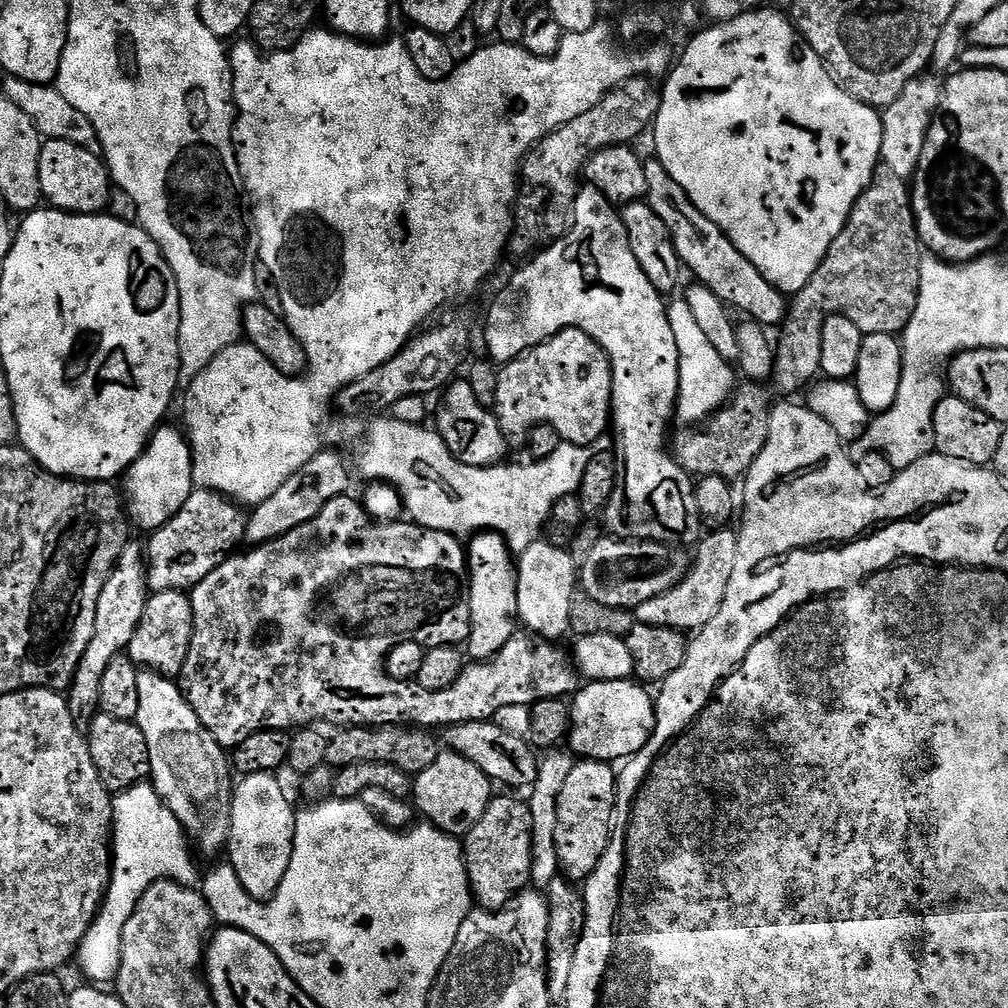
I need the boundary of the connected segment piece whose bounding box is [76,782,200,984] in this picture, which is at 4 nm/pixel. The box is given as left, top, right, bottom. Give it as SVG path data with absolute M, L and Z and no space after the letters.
M148 782L136 783L112 799L112 835L110 837L110 875L104 899L92 924L81 938L77 948L76 963L84 977L92 984L113 983L121 964L121 936L126 922L132 916L141 896L150 885L160 880L170 880L184 887L195 887L200 880L191 854L187 837L177 818Z

